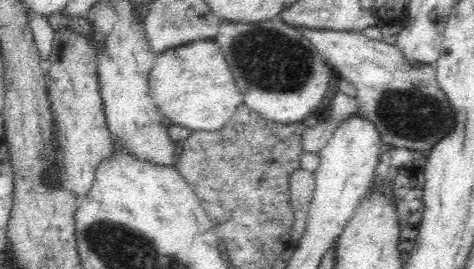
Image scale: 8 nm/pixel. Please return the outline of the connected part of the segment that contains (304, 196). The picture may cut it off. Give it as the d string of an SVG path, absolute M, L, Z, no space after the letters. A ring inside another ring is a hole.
M299 167L291 173L291 176L288 180L288 185L291 208L293 211L293 217L295 217L295 220L293 220L293 226L291 226L290 244L297 246L297 243L299 242L299 240L301 240L301 236L303 236L303 233L306 230L310 204L316 187L314 173Z

